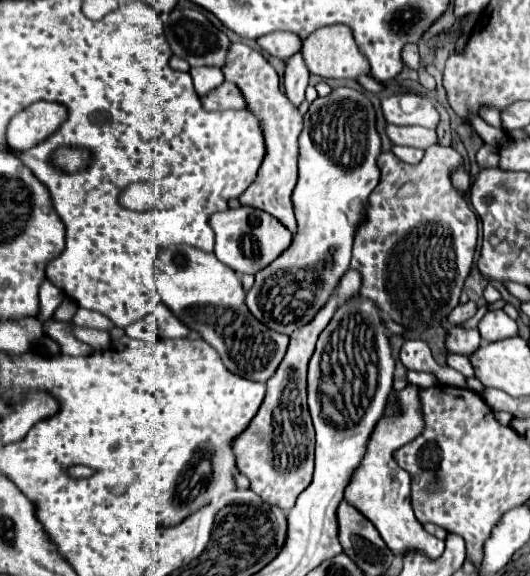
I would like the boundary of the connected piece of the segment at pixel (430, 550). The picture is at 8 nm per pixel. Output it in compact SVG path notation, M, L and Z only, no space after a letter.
M407 385L405 389L397 391L395 407L399 409L397 415L383 415L375 425L375 433L371 433L371 443L367 443L367 455L363 463L357 467L351 483L345 487L345 501L359 509L381 533L383 541L395 555L403 555L409 549L425 551L429 557L437 559L443 549L445 541L429 535L423 525L415 519L411 507L411 489L409 489L409 475L395 463L395 451L405 443L413 441L423 431L423 415L419 405L419 387Z

